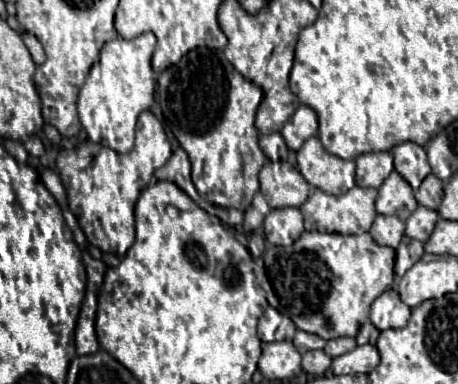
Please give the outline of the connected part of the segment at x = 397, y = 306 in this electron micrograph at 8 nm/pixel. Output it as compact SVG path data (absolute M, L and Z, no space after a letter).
M396 289L384 291L370 309L370 321L380 329L396 329L404 327L410 319L410 307L404 305L398 297Z

